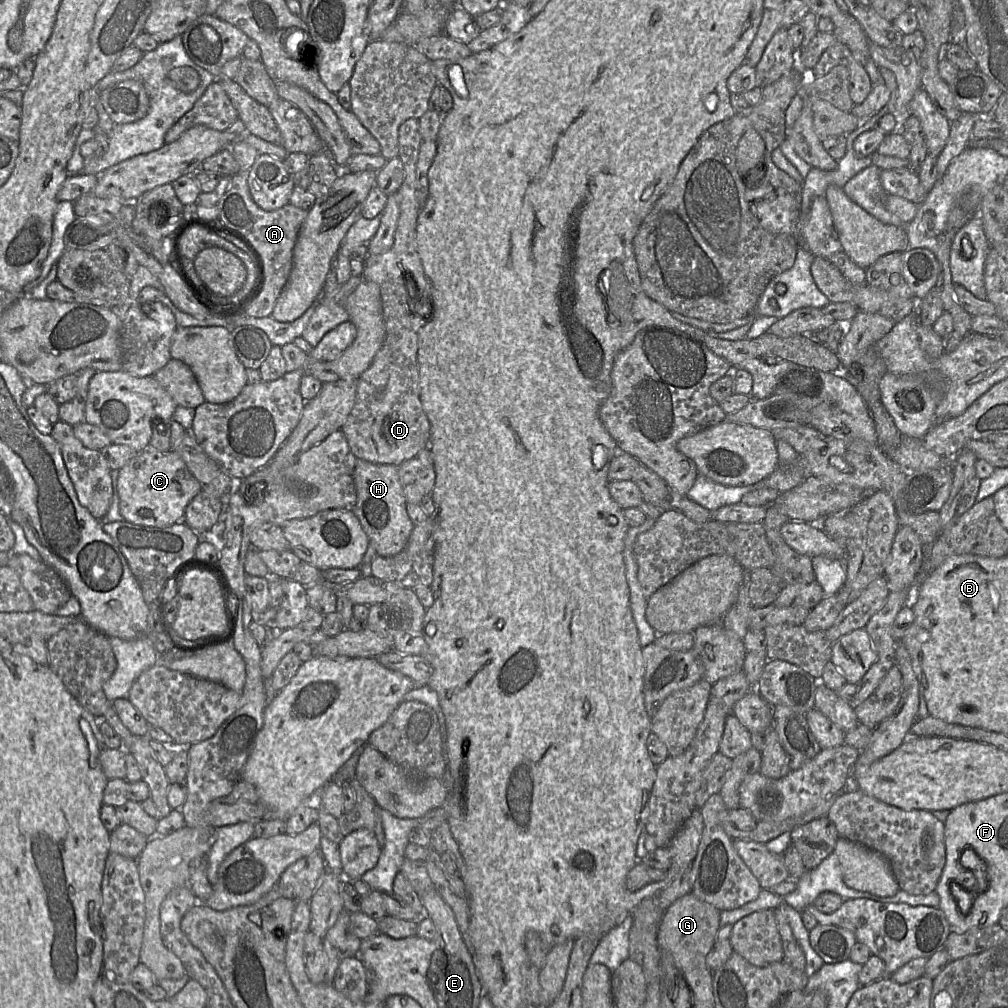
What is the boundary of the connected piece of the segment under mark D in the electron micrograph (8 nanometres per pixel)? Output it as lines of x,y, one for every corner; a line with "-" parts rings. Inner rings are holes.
410,118
406,120
404,123
401,124
399,127
399,135
398,135
398,142
399,142
399,155
398,157
401,159
404,169
405,169
405,177
403,183
399,190
397,191
397,200
399,203
400,208
400,215
398,219
397,228
394,234
394,241
391,248
384,252
383,254
379,255
368,255
366,260
364,261
364,272
363,272
363,279
372,281
376,283
380,288
380,295
381,295
381,304
382,304
382,314
383,320
385,324
385,339
382,344
382,347
375,355
371,365
367,370
365,370
357,379
357,391
356,391
356,398
355,403
350,411
345,423
341,427
341,431
344,433
345,438
348,442
348,445
357,459
363,459
375,464
390,464
399,467
404,461
409,460
411,458
417,457
419,452
429,447
430,444
430,422
429,419
423,409
423,405
420,399
420,389
419,389
419,369
418,369
418,361
417,361
417,354
418,354
418,339
419,339
419,330
421,327
425,325
428,321
428,314
427,314
427,306
426,309
421,309
420,306
420,290
421,288
421,274
425,277
425,272
423,268
423,264
421,258
418,253
418,246
417,246
417,221
418,215
420,212
420,204
418,203
417,196
415,194
415,180
416,180
416,166
418,161
419,149
420,144
422,142
422,137
419,132
419,119

